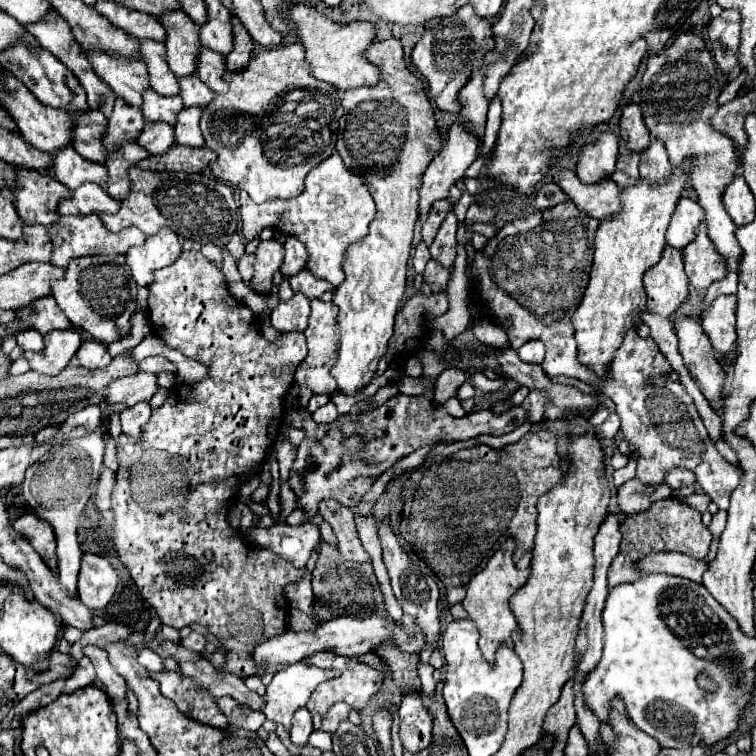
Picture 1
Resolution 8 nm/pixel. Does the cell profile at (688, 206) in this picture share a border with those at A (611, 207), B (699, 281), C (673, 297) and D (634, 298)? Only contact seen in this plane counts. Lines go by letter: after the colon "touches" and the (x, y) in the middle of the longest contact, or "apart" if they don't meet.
A: apart
B: touches (694, 234)
C: touches (674, 247)
D: touches (670, 219)

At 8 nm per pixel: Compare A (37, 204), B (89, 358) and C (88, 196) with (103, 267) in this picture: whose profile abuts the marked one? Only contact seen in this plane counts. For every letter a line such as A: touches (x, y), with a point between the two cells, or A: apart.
A: apart
B: touches (99, 341)
C: apart

